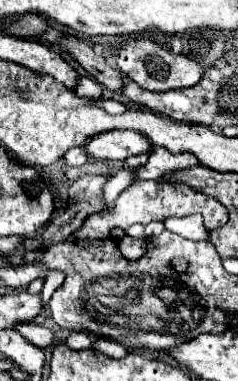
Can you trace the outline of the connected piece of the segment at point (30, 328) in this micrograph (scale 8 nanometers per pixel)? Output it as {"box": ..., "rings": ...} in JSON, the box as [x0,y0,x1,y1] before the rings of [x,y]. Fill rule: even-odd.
{"box":[16,320,54,348],"rings":[[[30,320],[30,322],[18,322],[18,324],[16,324],[16,330],[18,330],[28,342],[32,342],[32,344],[38,346],[38,348],[46,348],[46,346],[54,344],[54,334],[52,334],[52,330],[48,330],[48,328],[44,328],[44,326],[36,324],[34,320]]]}

